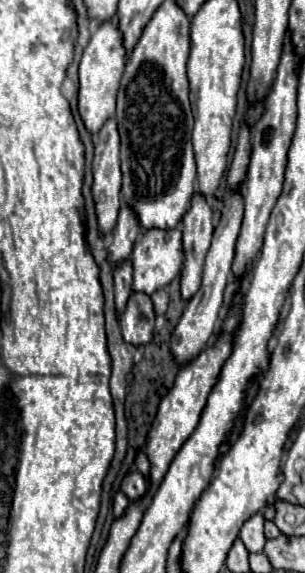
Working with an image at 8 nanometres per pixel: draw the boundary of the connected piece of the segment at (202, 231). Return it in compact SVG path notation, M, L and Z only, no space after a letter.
M201 192L191 196L191 208L181 220L185 264L181 274L181 294L189 300L201 286L203 260L213 238L213 212Z

